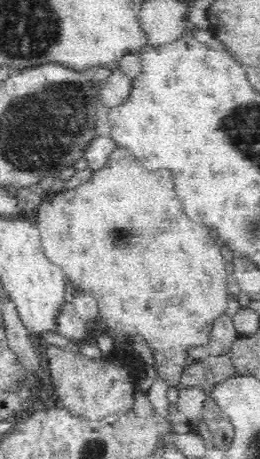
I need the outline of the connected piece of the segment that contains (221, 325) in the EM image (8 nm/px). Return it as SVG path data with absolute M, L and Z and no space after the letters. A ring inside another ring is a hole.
M224 314L214 322L210 341L206 345L193 348L191 356L195 360L197 358L229 353L238 336L233 319Z

